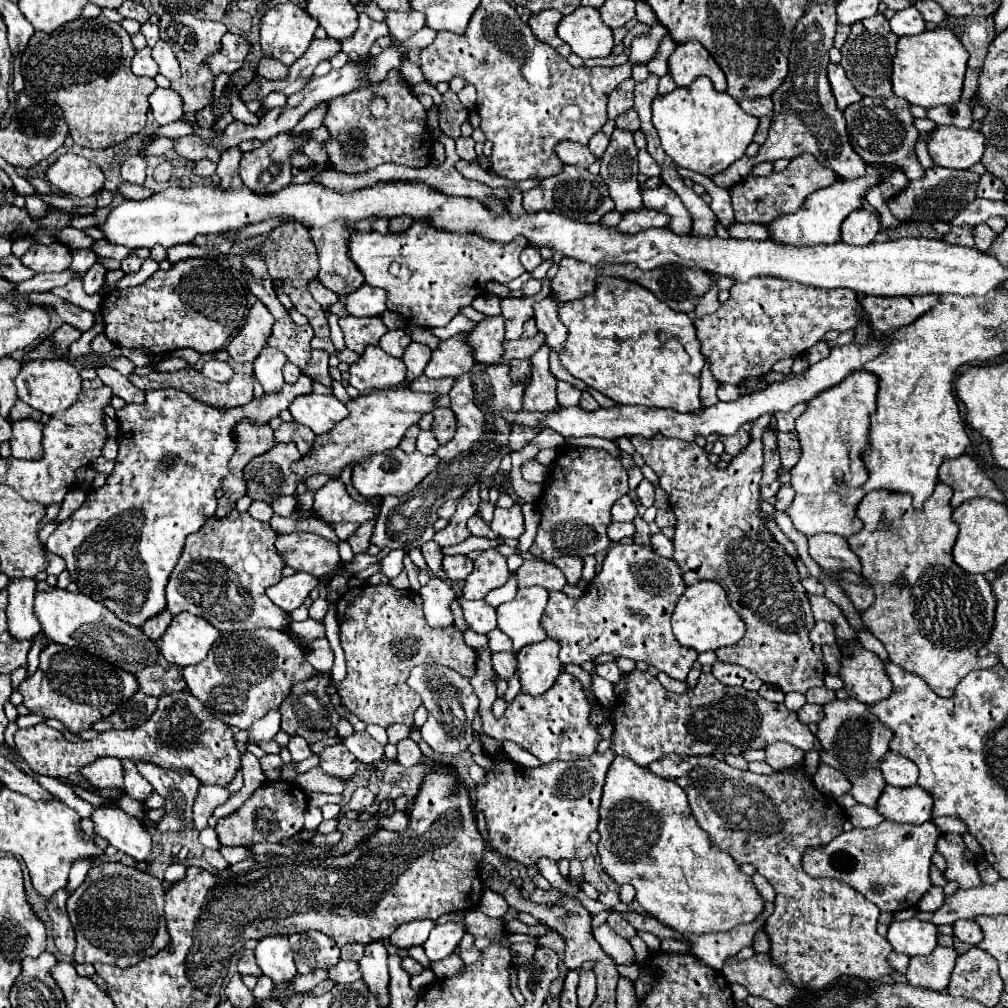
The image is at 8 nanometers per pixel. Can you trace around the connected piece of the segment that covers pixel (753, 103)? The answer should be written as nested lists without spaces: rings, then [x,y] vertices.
[[[756,98],[756,100],[740,100],[738,102],[742,106],[744,112],[756,116],[756,118],[772,118],[774,116],[774,108],[772,108],[772,100],[770,98]]]

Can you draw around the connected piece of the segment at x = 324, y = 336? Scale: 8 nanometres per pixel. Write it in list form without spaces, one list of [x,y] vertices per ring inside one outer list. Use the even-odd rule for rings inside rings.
[[[284,222],[278,228],[274,228],[268,238],[264,238],[262,242],[262,254],[266,254],[266,266],[270,270],[270,278],[274,284],[282,282],[284,292],[288,294],[288,298],[294,302],[296,310],[300,314],[304,314],[310,322],[310,326],[314,328],[314,338],[312,338],[312,348],[322,348],[328,350],[330,354],[334,352],[334,344],[330,340],[330,330],[328,330],[328,322],[326,322],[326,312],[322,310],[322,306],[318,306],[318,302],[312,298],[312,294],[308,292],[308,282],[314,280],[318,276],[318,254],[316,254],[316,246],[308,234],[308,228],[302,226],[300,222]]]

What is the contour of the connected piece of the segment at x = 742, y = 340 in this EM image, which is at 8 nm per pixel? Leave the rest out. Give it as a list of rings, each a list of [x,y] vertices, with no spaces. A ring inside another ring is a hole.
[[[752,278],[750,282],[736,282],[730,288],[728,302],[722,304],[714,314],[698,318],[694,324],[698,330],[698,340],[702,344],[702,352],[706,358],[710,358],[712,374],[718,378],[718,382],[740,384],[746,378],[764,376],[774,366],[774,362],[782,358],[796,358],[804,354],[810,346],[820,342],[828,330],[844,332],[856,328],[858,322],[864,318],[866,312],[862,310],[862,304],[854,290],[818,290],[812,286],[802,286],[798,282],[784,282],[776,278]]]

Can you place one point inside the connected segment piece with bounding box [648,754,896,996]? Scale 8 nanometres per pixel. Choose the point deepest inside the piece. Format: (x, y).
(821, 928)

